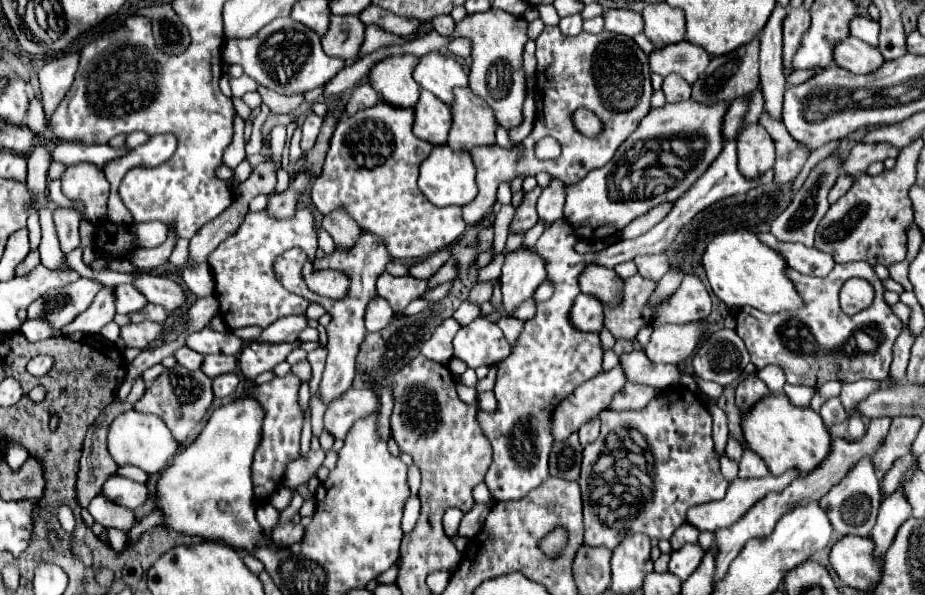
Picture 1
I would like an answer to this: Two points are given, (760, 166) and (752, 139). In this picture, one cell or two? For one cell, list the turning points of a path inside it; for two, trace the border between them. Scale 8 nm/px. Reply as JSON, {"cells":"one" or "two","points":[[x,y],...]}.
{"cells":"one","points":[[765,161]]}

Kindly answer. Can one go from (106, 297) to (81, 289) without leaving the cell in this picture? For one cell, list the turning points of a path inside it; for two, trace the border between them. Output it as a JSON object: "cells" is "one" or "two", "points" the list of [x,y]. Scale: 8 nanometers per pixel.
{"cells":"two","points":[[63,336],[62,329],[87,310],[90,304],[93,304],[95,297],[103,287]]}

